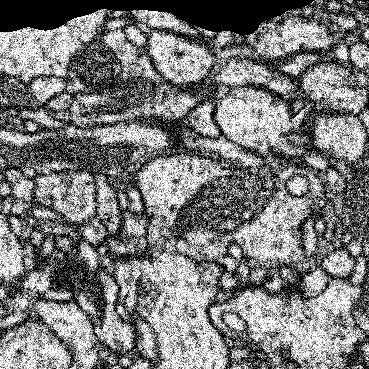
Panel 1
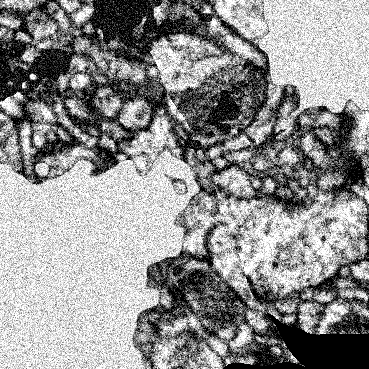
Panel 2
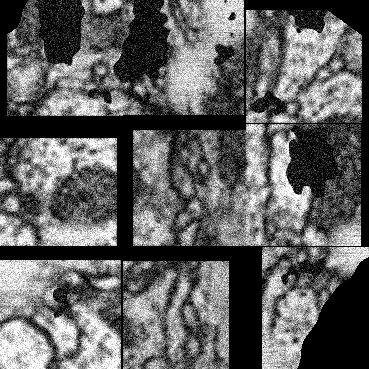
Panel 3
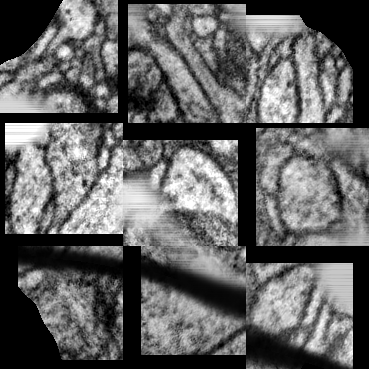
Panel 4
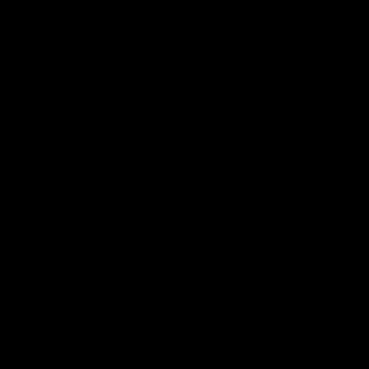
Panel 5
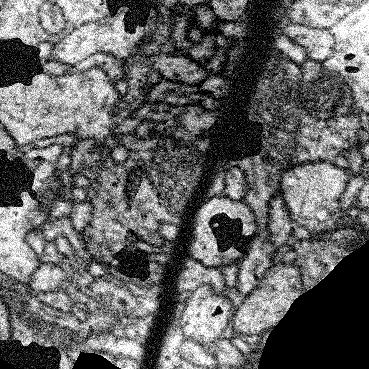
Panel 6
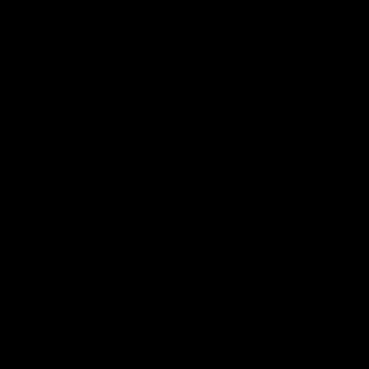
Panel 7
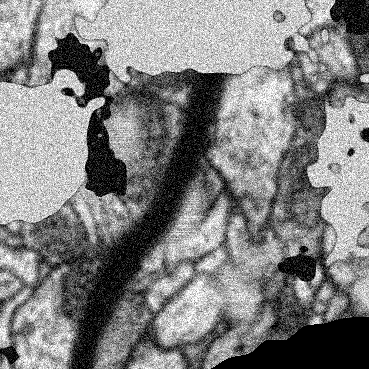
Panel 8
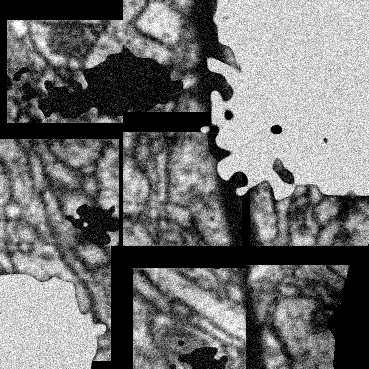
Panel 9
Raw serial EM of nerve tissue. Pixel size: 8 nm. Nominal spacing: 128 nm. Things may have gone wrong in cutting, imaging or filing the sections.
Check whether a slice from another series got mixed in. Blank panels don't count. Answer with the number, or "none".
8

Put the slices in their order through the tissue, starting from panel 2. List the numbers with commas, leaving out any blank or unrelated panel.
2, 4, 1, 6, 3, 9

